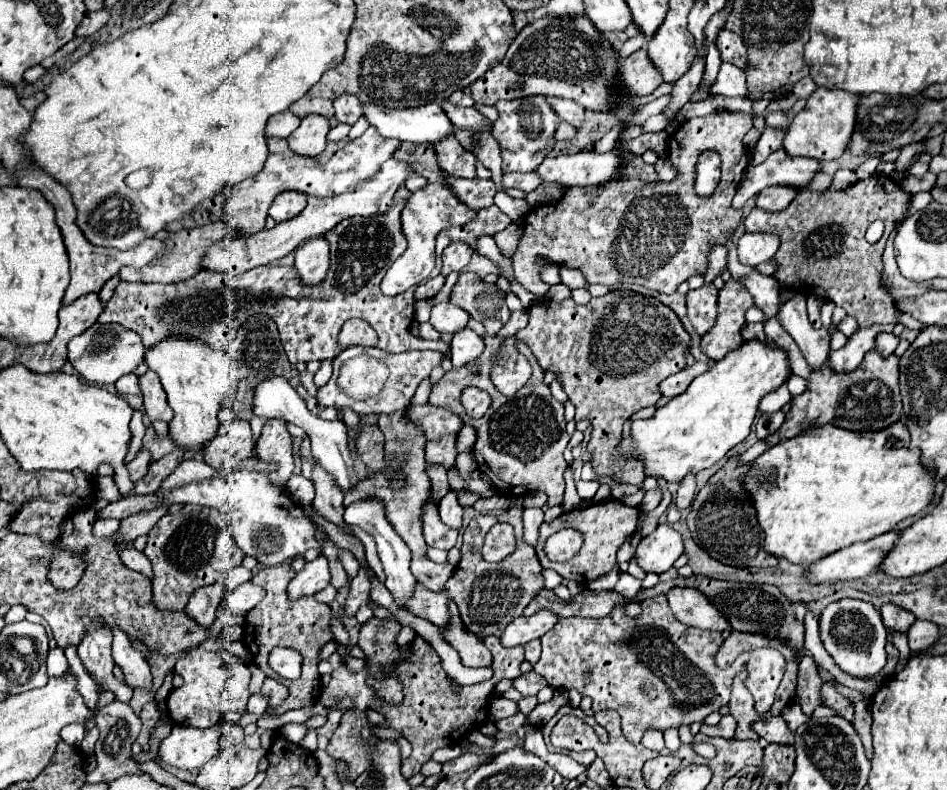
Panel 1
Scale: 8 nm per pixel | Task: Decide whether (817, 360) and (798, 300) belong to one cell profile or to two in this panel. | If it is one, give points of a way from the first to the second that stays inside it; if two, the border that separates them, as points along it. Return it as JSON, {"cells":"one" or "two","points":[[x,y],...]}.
{"cells":"one","points":[[803,322]]}

